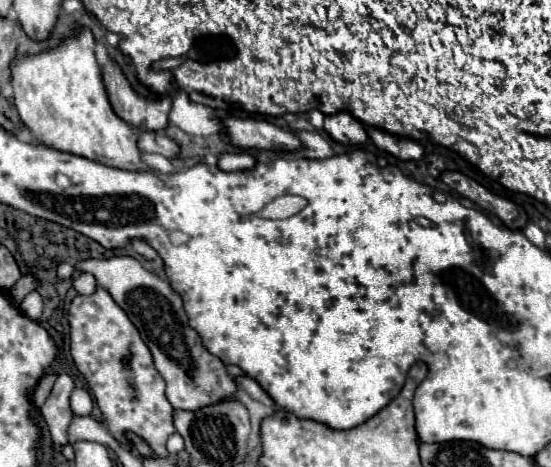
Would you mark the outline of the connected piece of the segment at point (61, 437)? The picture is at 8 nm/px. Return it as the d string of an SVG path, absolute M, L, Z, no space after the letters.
M67 373L57 375L57 381L53 383L53 389L41 407L41 415L49 427L51 439L55 445L65 445L67 443L67 429L73 419L71 407L69 407L69 397L75 389L73 379Z

